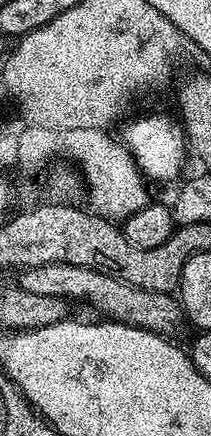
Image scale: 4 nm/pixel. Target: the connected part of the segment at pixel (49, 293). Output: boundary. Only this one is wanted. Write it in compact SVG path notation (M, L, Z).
M50 262L46 266L25 268L19 273L18 287L30 290L30 294L42 294L46 298L63 297L64 300L89 300L100 311L101 317L117 320L120 324L129 324L142 330L161 334L168 331L182 320L182 305L175 295L167 292L151 292L138 286L130 286L118 278L98 274L82 266L70 266L62 262Z

